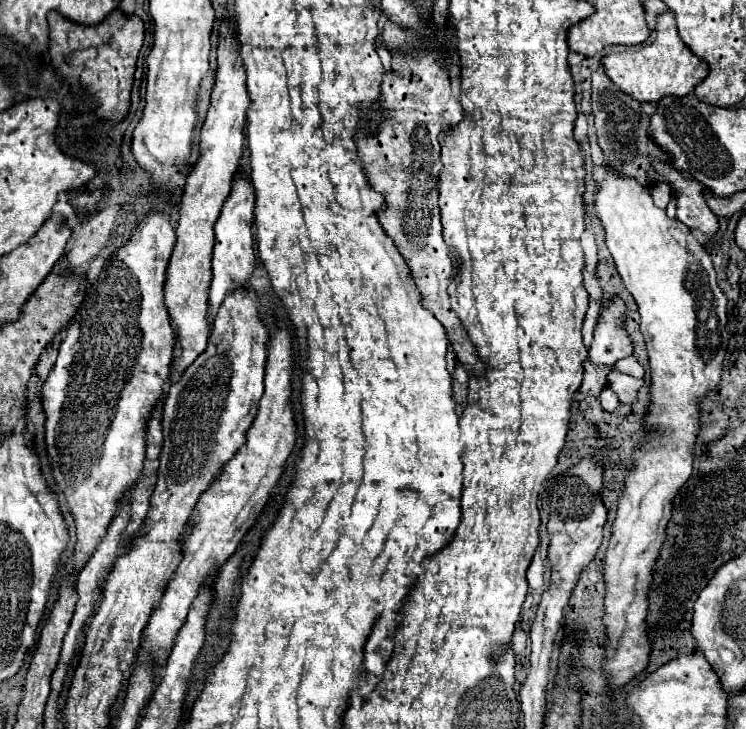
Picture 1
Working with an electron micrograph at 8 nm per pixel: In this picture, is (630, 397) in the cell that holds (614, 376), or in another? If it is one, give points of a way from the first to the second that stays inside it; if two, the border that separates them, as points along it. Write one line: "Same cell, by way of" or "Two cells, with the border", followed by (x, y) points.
Same cell, by way of (626, 386)

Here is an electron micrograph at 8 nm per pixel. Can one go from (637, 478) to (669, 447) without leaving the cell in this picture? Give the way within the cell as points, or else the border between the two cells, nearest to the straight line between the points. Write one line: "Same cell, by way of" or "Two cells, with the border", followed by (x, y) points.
Same cell, by way of (641, 465)

